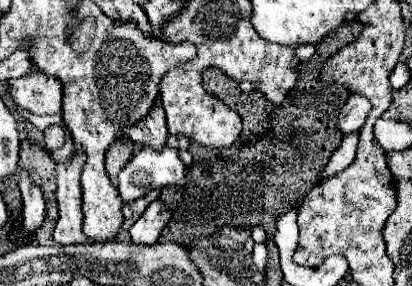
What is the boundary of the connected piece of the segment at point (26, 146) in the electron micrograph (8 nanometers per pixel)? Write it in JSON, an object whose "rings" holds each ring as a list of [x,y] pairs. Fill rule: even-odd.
{"rings":[[[24,140],[20,144],[20,162],[18,166],[26,172],[30,172],[32,180],[42,188],[44,200],[46,200],[46,220],[42,228],[38,230],[36,238],[44,246],[56,246],[56,240],[52,238],[56,220],[58,220],[58,208],[56,208],[56,178],[54,168],[56,162],[52,160],[50,152],[44,150],[40,144]]]}

